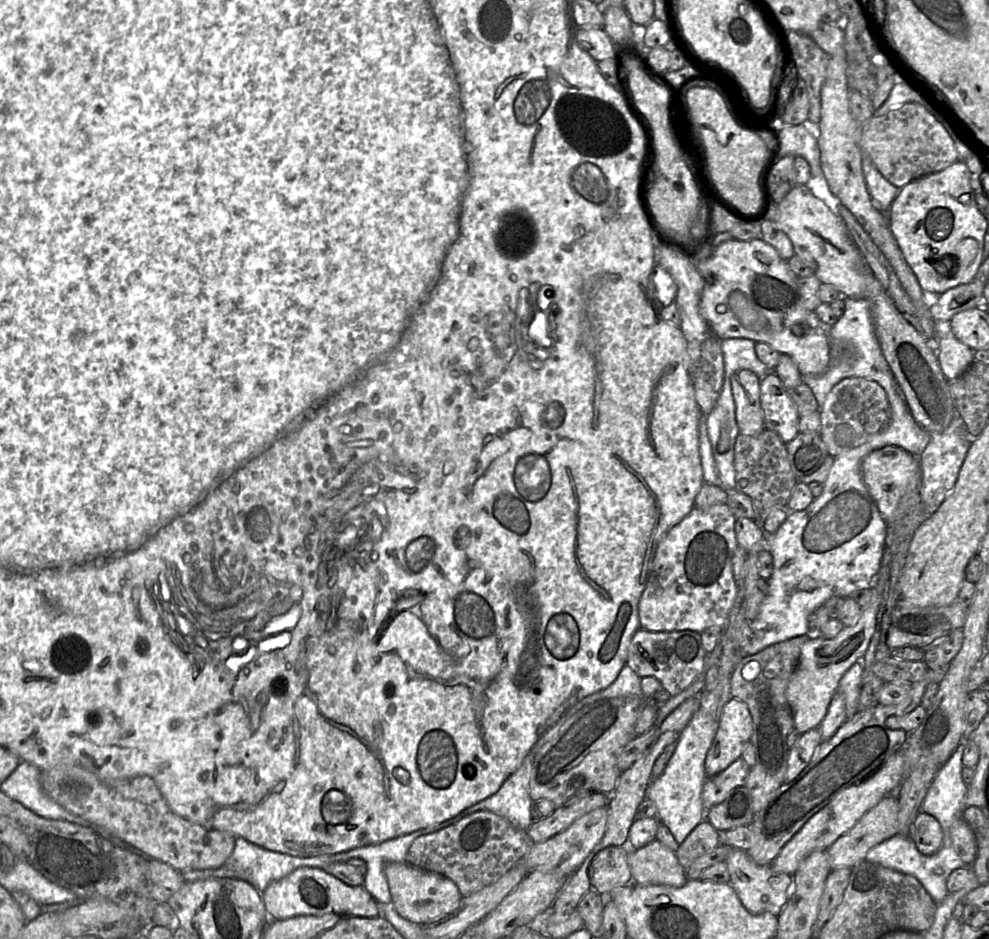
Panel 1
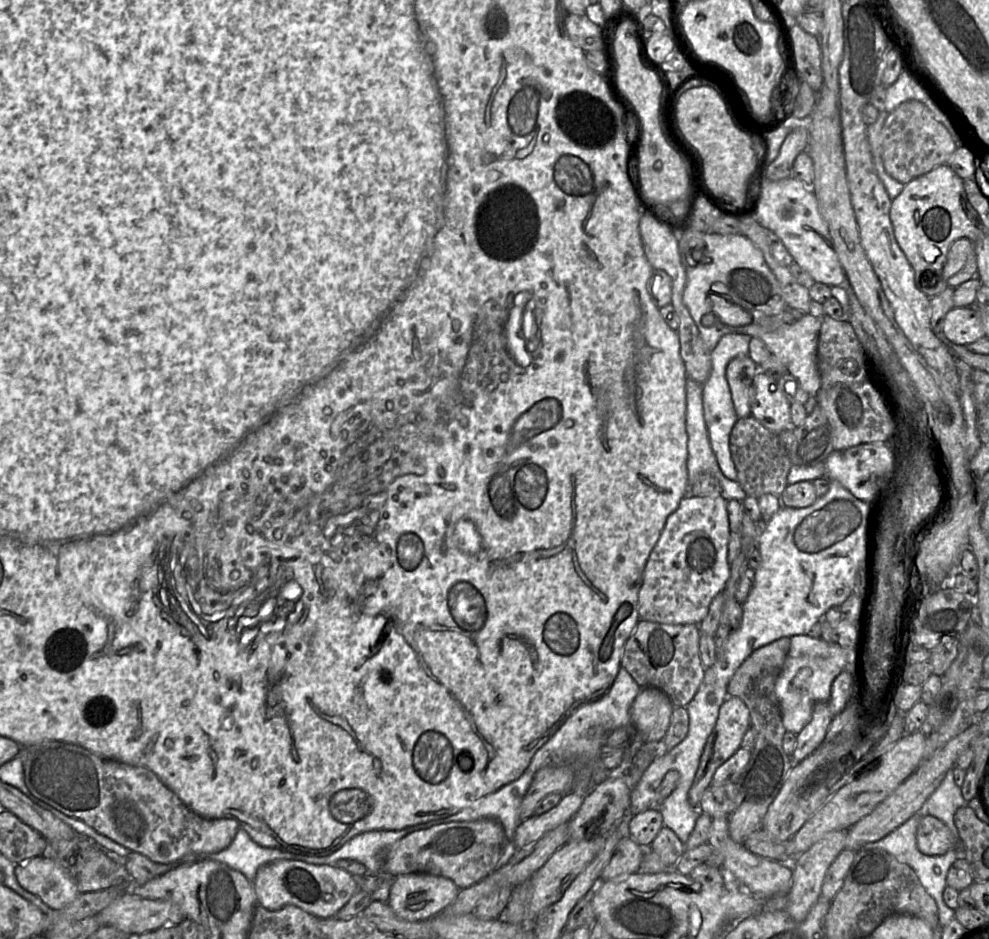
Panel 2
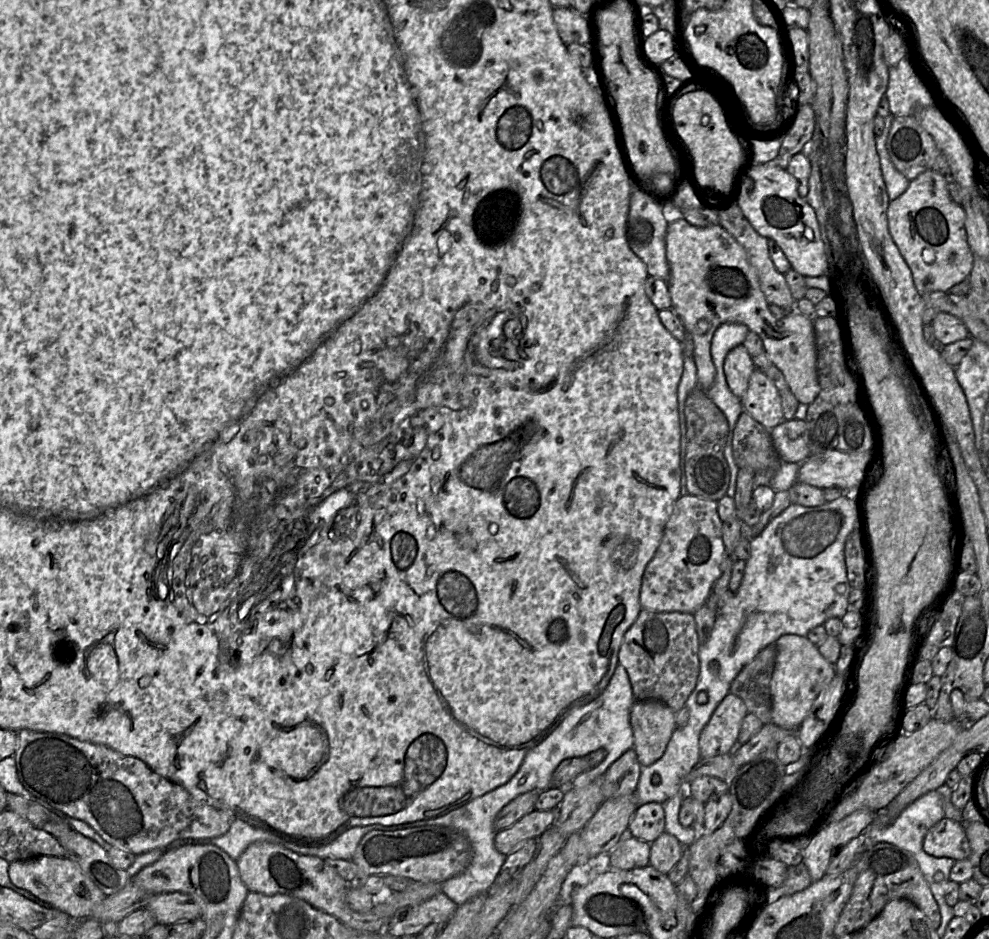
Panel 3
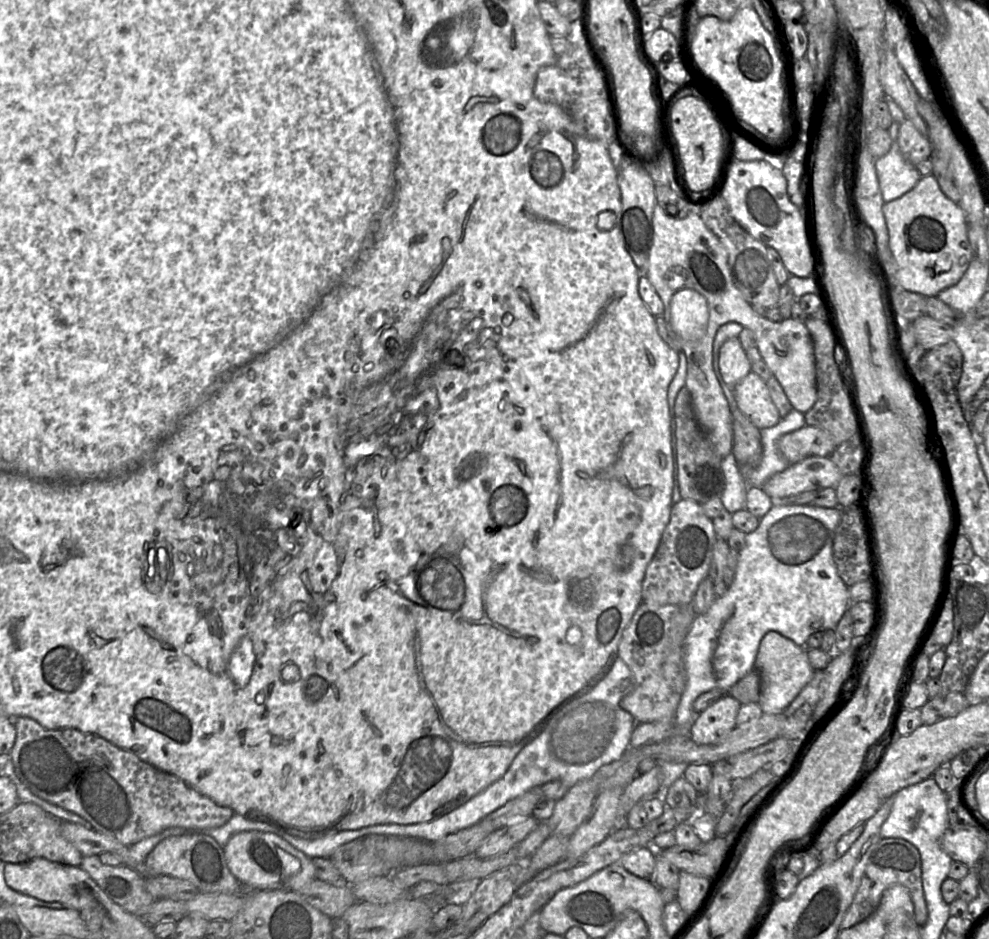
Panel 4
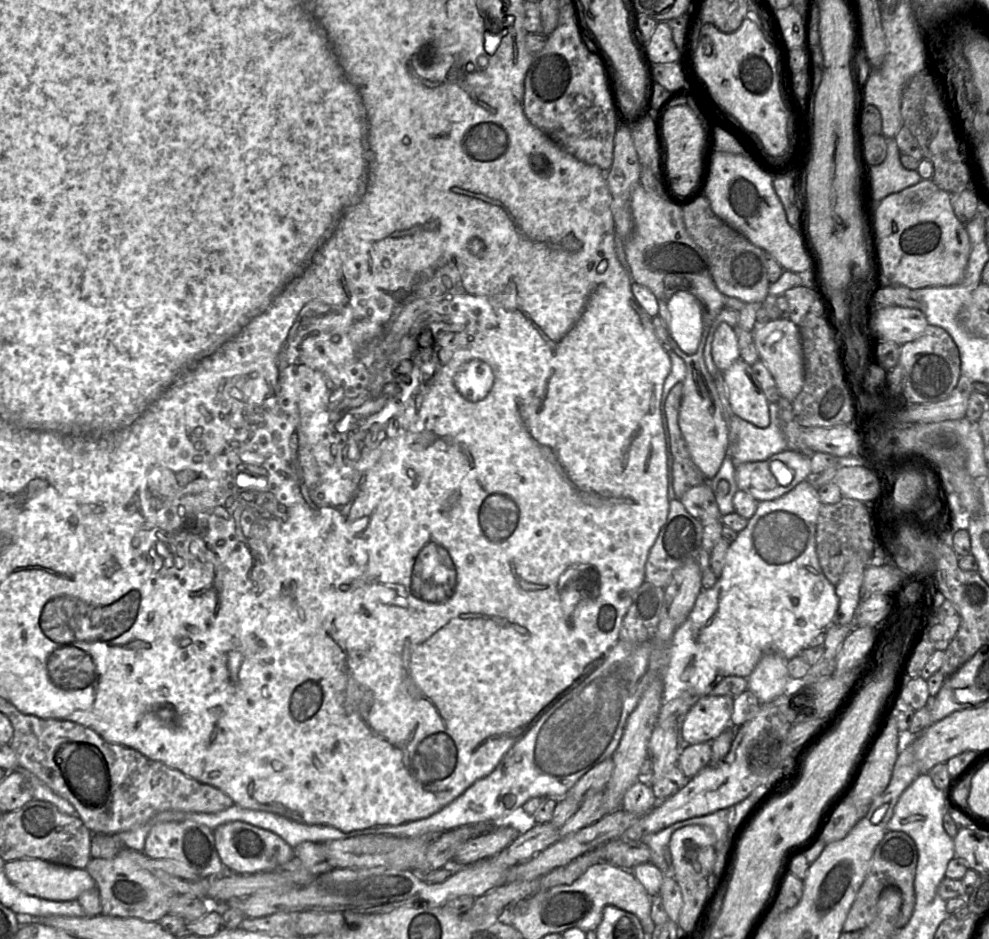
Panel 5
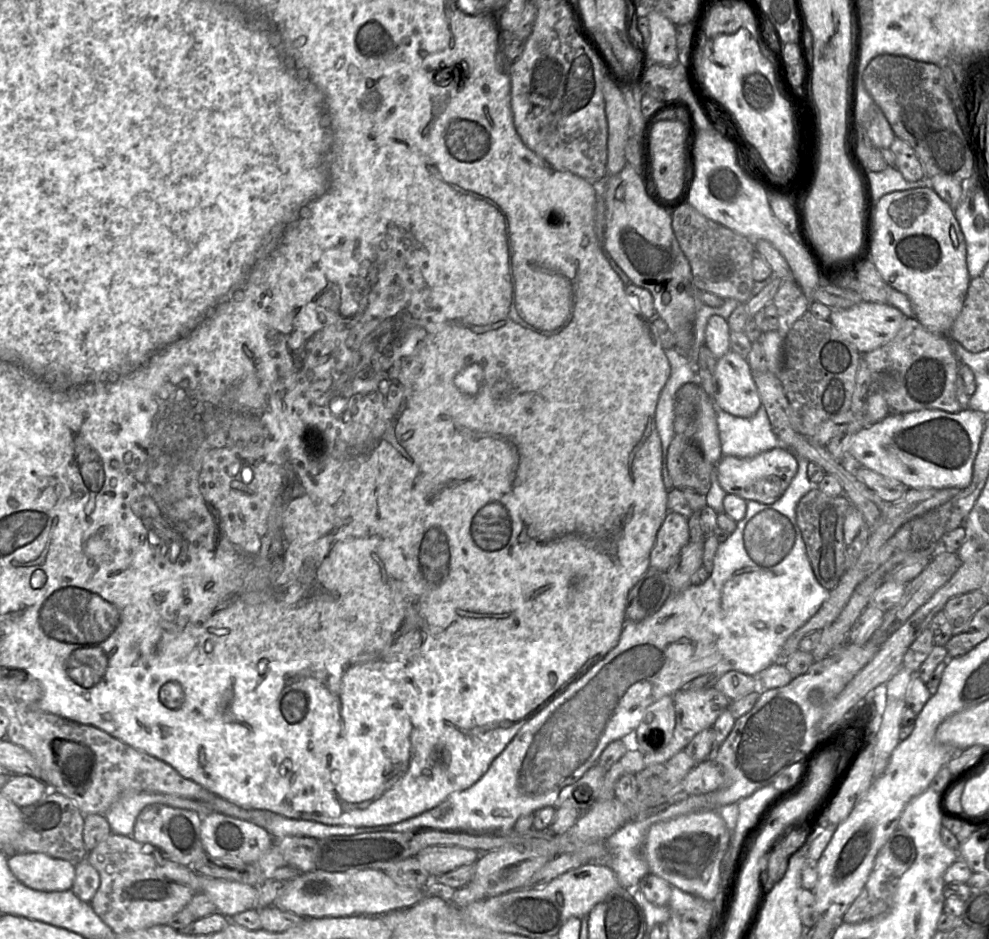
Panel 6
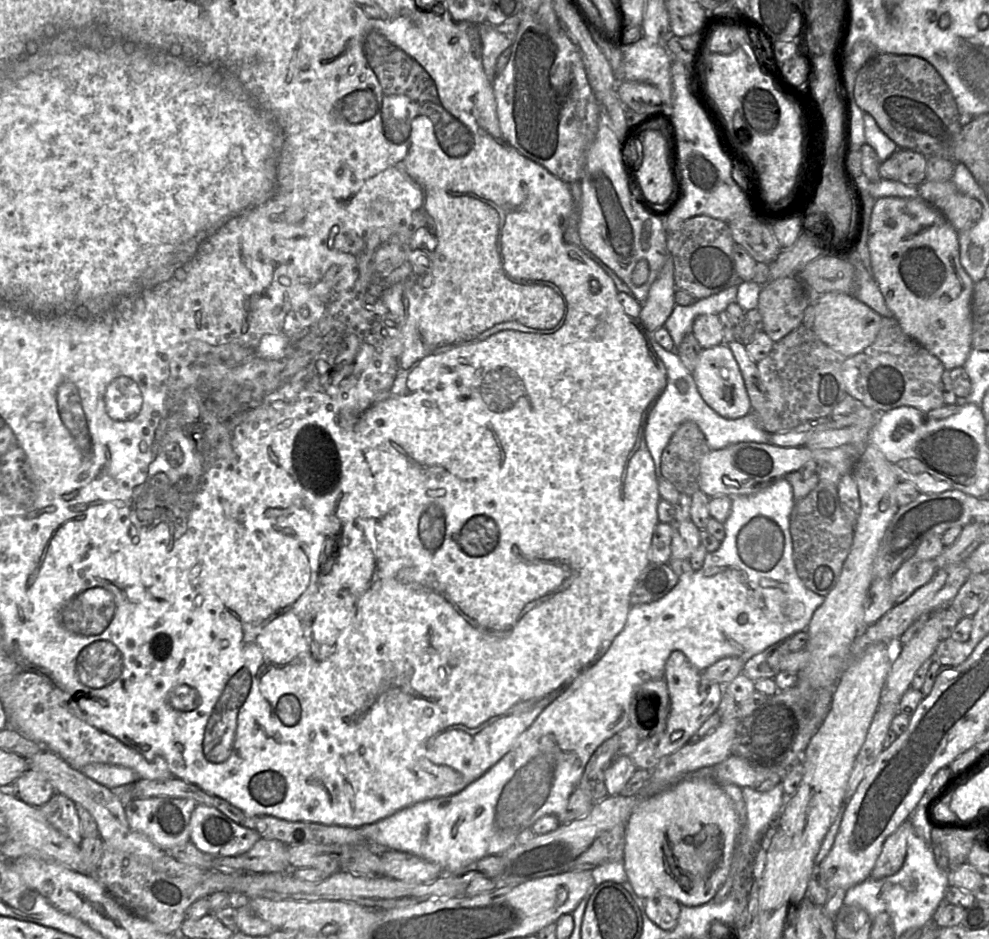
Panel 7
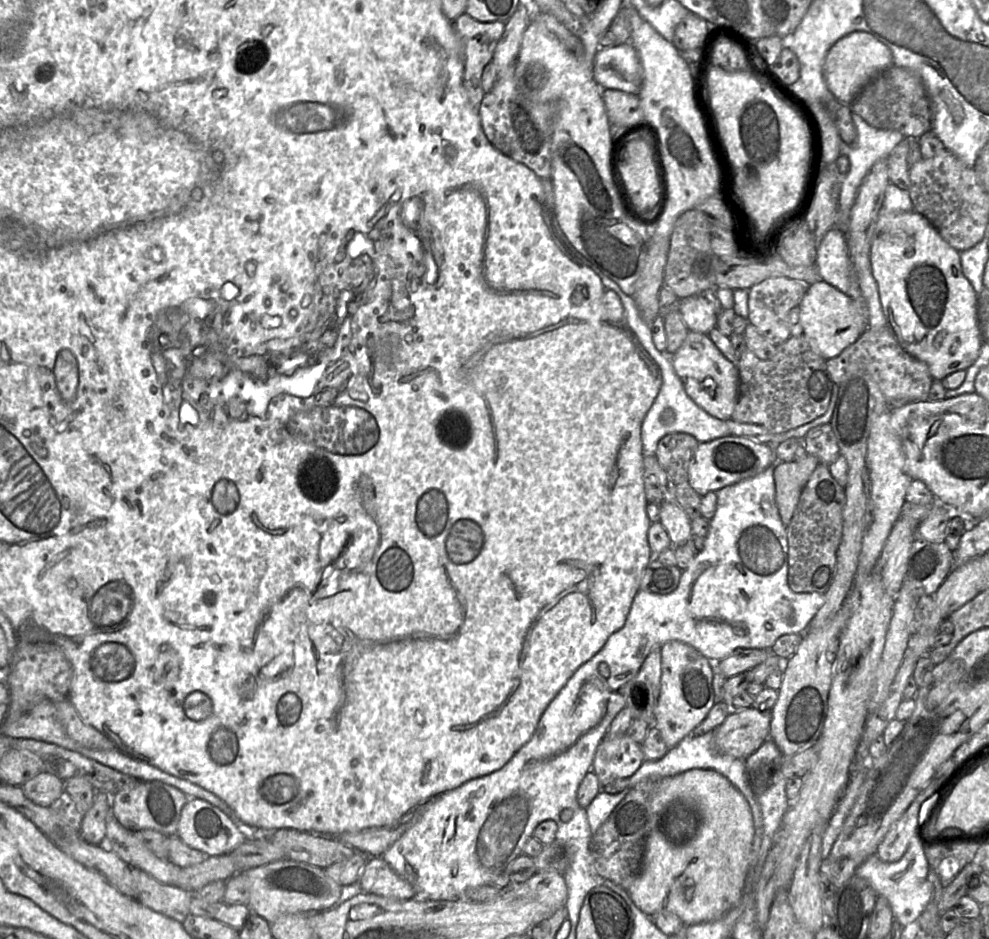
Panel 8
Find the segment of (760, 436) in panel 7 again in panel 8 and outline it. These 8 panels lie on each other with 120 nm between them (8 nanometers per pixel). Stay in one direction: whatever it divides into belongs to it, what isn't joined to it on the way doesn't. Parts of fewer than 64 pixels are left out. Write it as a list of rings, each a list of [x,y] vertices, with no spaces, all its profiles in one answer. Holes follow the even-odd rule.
[[[618,293],[618,296],[621,297],[624,306],[625,323],[639,339],[646,352],[662,373],[662,385],[659,393],[647,411],[641,425],[641,441],[644,456],[656,456],[660,439],[671,433],[690,434],[700,443],[731,435],[726,425],[726,420],[721,420],[710,415],[687,395],[681,379],[675,373],[671,357],[666,352],[660,352],[656,348],[652,339],[651,327],[641,318],[638,306],[633,297],[622,293]]]

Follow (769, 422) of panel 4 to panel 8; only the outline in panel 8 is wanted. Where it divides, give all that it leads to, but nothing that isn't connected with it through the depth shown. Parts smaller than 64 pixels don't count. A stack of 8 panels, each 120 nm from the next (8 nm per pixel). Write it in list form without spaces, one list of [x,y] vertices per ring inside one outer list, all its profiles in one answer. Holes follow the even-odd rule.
[[[689,331],[682,346],[671,356],[675,373],[687,395],[710,415],[728,420],[734,412],[739,393],[739,373],[706,334]]]

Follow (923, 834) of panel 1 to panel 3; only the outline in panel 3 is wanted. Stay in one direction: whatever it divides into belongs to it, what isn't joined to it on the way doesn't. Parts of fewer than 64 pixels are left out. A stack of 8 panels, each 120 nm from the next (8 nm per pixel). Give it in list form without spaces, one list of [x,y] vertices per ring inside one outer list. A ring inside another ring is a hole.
[[[945,817],[941,819],[925,835],[923,850],[937,858],[968,859],[971,849],[963,822]]]

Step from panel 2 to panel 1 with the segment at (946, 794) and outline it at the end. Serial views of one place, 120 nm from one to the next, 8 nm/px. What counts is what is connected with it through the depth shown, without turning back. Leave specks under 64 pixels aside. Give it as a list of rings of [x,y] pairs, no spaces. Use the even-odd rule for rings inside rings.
[[[965,738],[937,772],[922,801],[920,811],[934,816],[942,824],[944,834],[965,809],[967,785],[962,779],[962,755]]]

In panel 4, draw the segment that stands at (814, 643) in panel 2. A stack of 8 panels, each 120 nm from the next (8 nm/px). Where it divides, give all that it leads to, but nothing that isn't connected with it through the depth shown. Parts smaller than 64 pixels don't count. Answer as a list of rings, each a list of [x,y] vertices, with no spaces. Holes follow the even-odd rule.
[[[775,631],[767,632],[762,638],[754,668],[761,680],[758,704],[766,714],[783,712],[810,682],[815,671],[809,662],[807,649]]]

